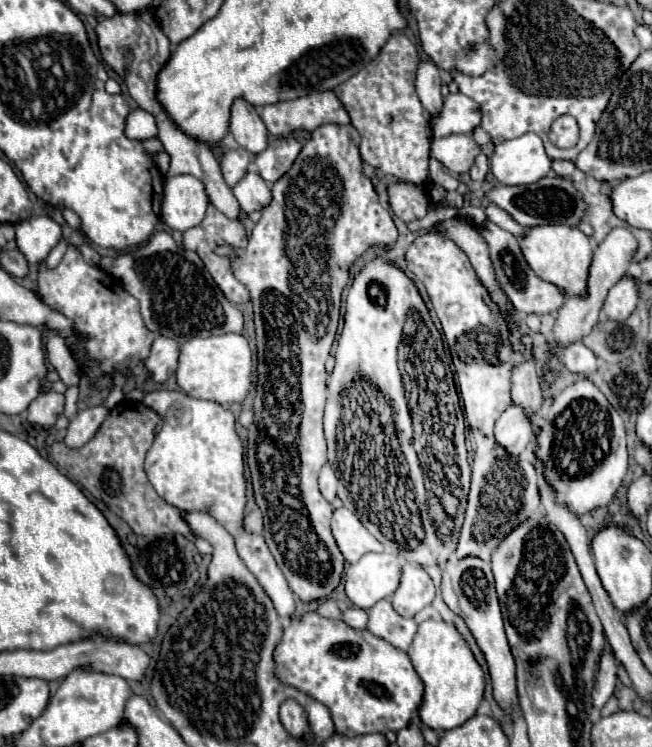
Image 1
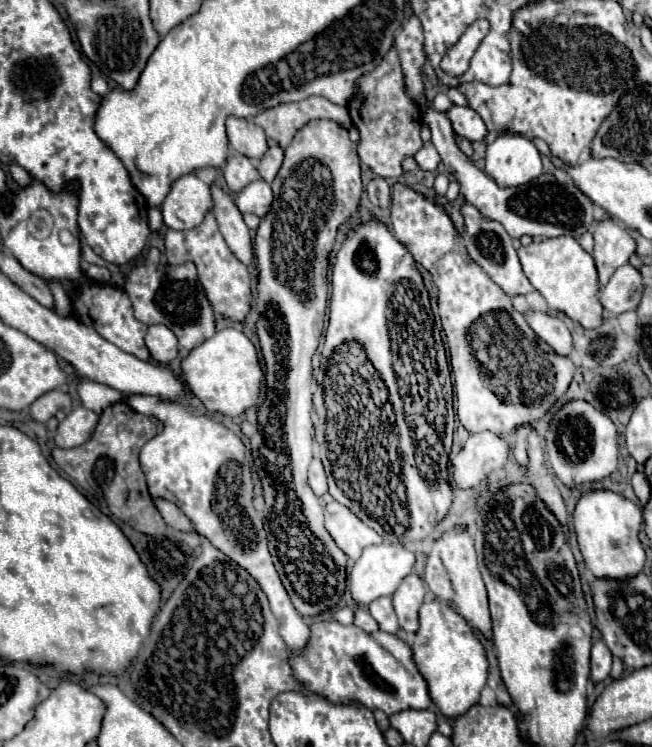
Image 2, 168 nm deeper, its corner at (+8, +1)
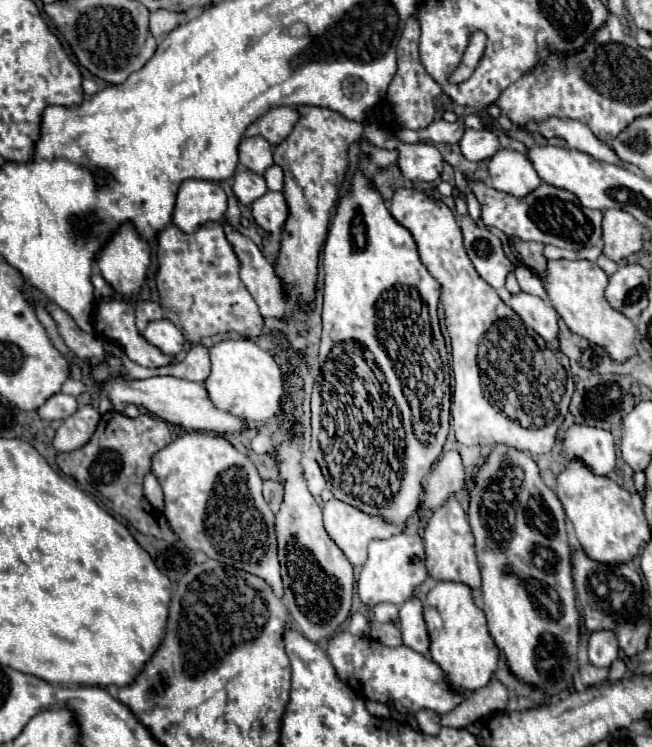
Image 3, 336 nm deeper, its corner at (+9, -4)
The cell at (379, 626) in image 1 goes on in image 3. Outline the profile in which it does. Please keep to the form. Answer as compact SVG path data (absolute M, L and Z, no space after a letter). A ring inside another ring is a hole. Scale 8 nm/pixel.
M380 603L374 607L374 619L376 621L392 621L392 623L398 623L398 607L394 603Z

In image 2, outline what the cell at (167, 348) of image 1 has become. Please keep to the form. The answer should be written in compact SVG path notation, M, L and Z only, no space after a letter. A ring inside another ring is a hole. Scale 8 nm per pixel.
M163 324L149 328L149 332L145 336L145 344L149 348L151 358L159 364L169 364L171 360L177 358L177 338Z

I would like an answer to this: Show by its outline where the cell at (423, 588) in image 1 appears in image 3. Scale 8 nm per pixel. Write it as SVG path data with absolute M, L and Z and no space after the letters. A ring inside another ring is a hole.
M412 597L400 607L400 629L402 629L404 645L414 649L416 653L428 655L430 639L428 639L428 631L426 631L426 621L422 615L420 599Z

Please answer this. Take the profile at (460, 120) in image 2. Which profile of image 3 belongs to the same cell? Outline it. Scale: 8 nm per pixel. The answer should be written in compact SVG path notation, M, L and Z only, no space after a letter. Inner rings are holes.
M466 129L464 137L460 139L460 149L468 161L486 161L500 149L500 141L498 135L490 129Z

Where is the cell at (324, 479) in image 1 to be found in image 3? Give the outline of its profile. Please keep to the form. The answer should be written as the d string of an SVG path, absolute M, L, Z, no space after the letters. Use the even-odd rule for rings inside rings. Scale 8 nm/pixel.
M304 457L302 459L302 469L304 469L304 479L310 487L310 493L312 495L320 495L320 491L326 487L326 481L320 473L320 467L318 463L312 459L312 457Z

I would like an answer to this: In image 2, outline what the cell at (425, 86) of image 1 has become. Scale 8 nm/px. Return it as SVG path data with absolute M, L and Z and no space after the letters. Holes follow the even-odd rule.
M433 106L423 108L423 124L431 130L431 142L441 154L441 162L445 168L457 178L461 186L461 194L469 204L473 204L483 216L497 220L505 226L511 238L521 238L523 234L529 236L573 236L579 238L583 232L587 232L593 218L593 202L581 194L579 188L567 190L563 184L555 180L553 174L541 174L539 178L531 180L529 184L515 186L515 188L501 188L495 184L495 180L487 174L483 174L475 164L471 164L465 154L455 144L455 132L451 128L449 118L435 110Z

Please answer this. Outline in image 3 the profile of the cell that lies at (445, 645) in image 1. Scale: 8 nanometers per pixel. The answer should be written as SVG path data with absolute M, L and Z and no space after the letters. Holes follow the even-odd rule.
M438 581L424 599L424 619L430 635L430 657L436 661L452 687L460 693L484 687L496 671L500 651L488 633L484 611L474 603L472 591L464 583Z

